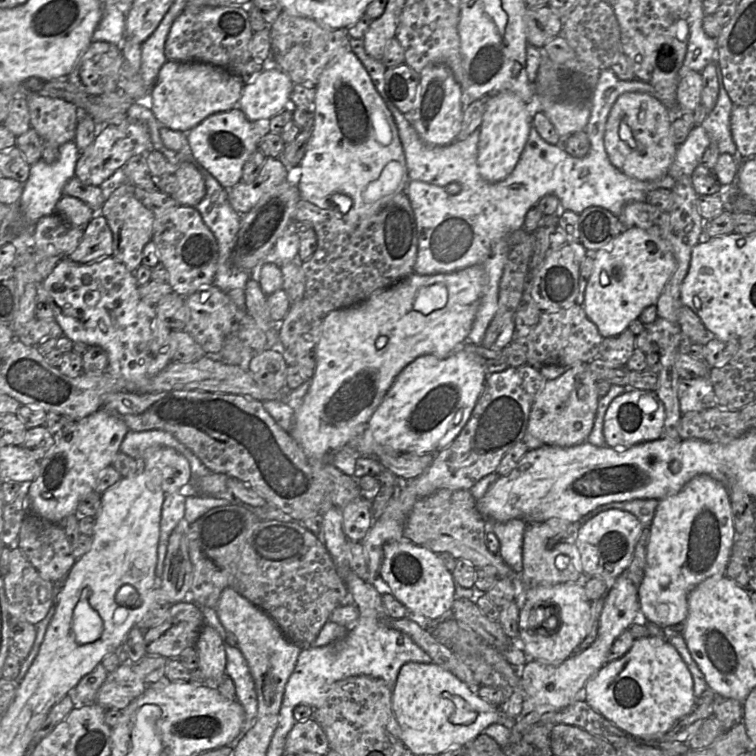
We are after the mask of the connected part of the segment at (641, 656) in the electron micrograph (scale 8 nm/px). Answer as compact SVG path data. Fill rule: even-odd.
M651 635L635 639L631 649L623 657L606 663L586 683L585 691L585 701L593 709L635 740L657 740L695 707L694 682L687 665L667 640Z

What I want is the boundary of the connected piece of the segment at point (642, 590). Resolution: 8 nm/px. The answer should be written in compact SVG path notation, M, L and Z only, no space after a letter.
M708 475L695 476L679 492L659 502L649 529L644 577L638 587L640 611L649 622L659 627L684 623L688 616L690 592L704 580L725 574L736 537L729 491Z

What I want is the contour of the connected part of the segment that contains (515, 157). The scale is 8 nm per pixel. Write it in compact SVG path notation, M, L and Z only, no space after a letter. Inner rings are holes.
M512 92L487 96L491 97L479 128L478 164L482 177L490 183L496 183L506 179L516 167L528 140L535 112Z

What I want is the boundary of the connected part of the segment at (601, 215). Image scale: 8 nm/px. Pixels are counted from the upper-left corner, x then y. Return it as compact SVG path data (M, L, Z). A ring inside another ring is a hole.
M599 206L586 208L579 214L580 242L594 253L607 245L623 230L618 217Z

